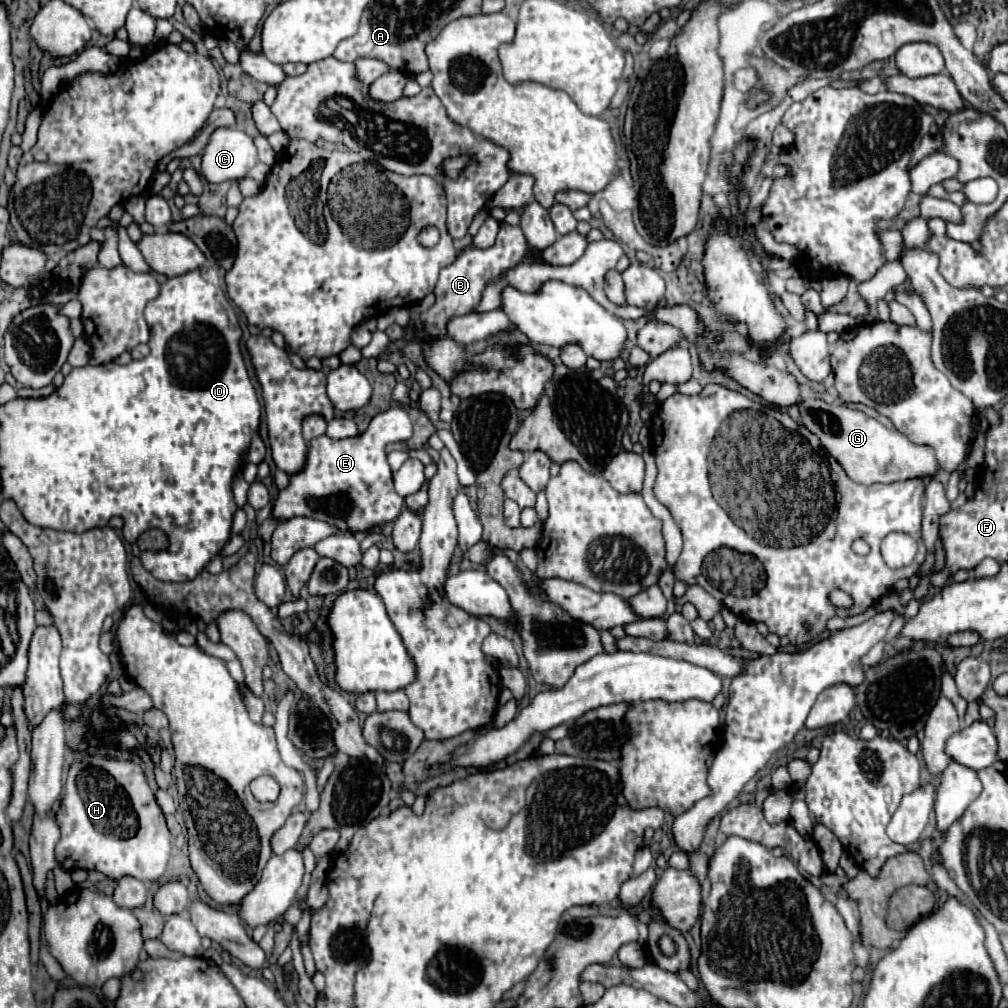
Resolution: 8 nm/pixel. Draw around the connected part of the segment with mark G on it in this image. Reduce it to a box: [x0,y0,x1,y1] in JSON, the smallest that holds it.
[799,399,937,485]

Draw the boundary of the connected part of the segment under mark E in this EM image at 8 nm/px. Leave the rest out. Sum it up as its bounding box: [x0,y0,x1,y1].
[273,407,413,533]

